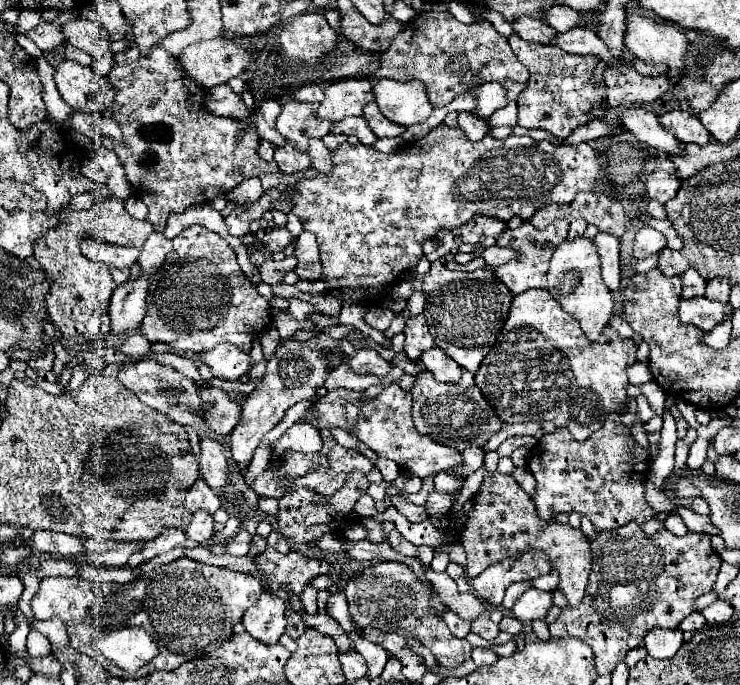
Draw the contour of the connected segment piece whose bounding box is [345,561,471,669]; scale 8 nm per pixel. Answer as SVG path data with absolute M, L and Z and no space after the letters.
M383 561L359 571L347 581L345 595L349 601L351 621L357 629L361 629L365 639L381 643L381 635L385 633L383 627L387 627L387 631L397 631L403 637L413 637L421 641L425 647L431 649L435 659L445 669L455 669L471 657L471 645L467 639L457 639L447 625L435 627L443 625L443 621L437 621L437 617L433 617L429 611L429 589L403 563Z

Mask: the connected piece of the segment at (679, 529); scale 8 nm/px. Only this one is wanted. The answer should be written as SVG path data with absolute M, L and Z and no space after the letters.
M669 513L669 515L665 517L665 521L663 521L663 527L665 527L667 531L679 535L679 537L687 533L687 525L683 523L683 519L681 519L677 513Z

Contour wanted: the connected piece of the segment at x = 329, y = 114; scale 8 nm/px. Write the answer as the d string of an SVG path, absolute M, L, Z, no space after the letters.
M365 77L331 81L325 87L325 99L319 105L317 115L331 123L337 123L351 115L359 117L363 115L363 107L373 99L371 81Z

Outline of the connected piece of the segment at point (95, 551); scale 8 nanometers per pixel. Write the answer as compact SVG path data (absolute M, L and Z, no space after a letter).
M81 537L85 545L85 559L97 567L123 567L129 555L143 549L143 543L99 543L89 537Z

